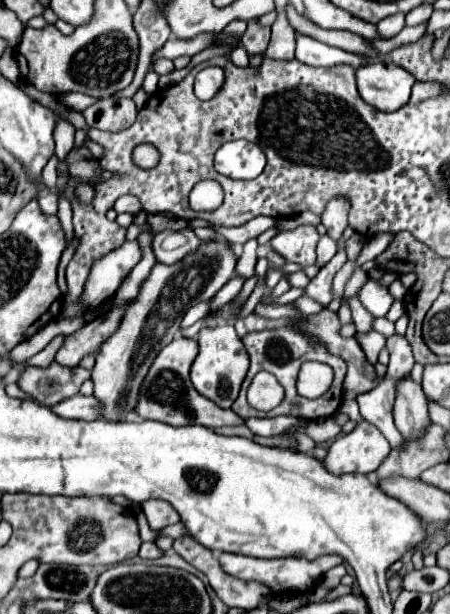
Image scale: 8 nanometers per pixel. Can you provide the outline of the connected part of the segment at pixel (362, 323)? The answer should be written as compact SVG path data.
M340 298L340 300L348 304L348 308L350 308L350 312L352 312L352 322L356 324L356 330L358 330L358 332L368 332L368 330L372 328L374 316L364 314L364 306L360 304L358 298Z

